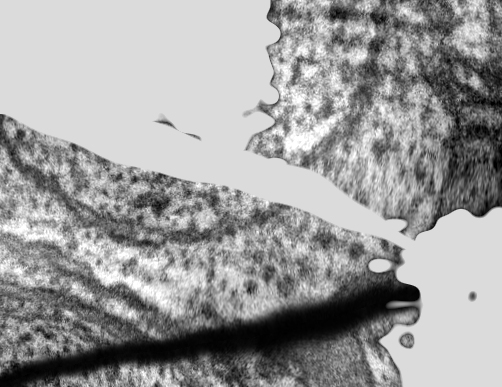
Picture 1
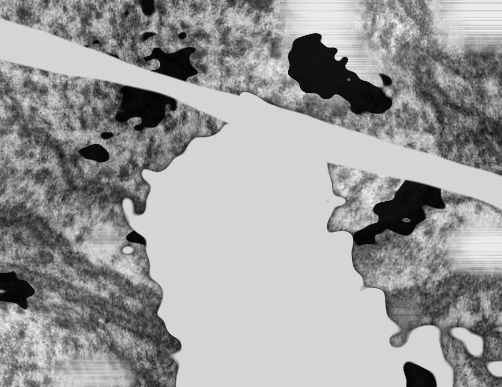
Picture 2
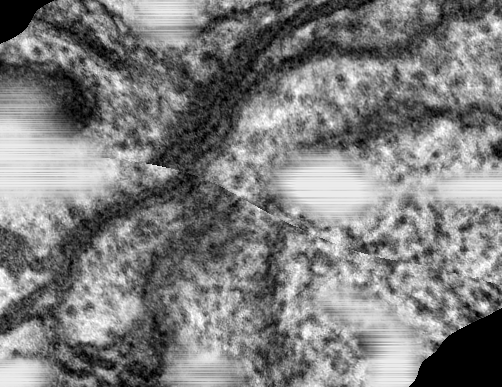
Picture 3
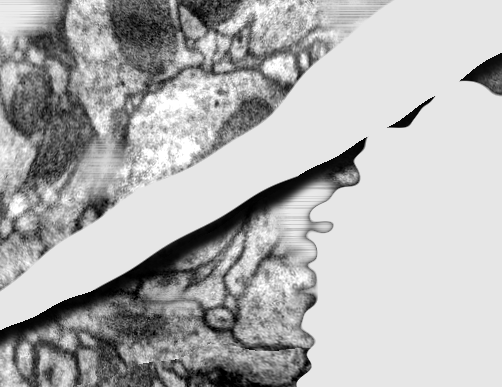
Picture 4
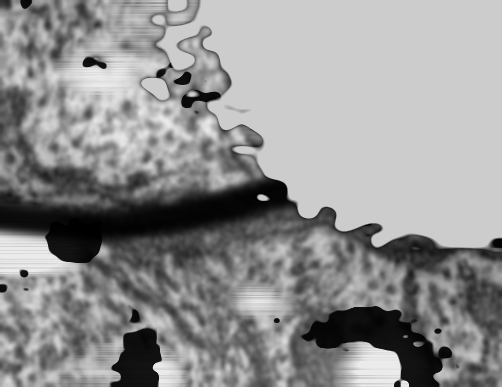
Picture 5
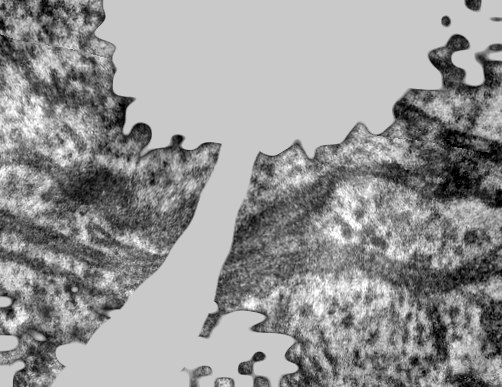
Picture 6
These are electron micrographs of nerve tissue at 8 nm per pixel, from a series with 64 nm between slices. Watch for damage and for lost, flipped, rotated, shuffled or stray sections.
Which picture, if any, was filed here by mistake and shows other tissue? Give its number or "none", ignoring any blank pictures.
4

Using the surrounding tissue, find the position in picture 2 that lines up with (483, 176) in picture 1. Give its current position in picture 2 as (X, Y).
(483, 161)

